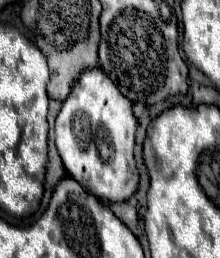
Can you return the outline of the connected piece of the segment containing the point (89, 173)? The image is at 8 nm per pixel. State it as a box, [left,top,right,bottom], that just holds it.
[55,66,139,200]

